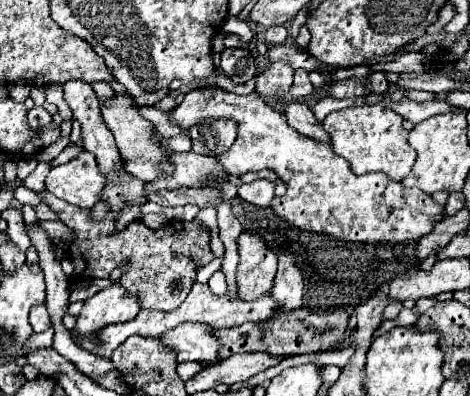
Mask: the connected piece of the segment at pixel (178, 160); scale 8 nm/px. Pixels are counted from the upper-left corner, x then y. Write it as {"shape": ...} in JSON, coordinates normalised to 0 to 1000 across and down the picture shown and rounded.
{"shape":[[[398,384],[398,389],[364,389],[360,409],[368,414],[368,439],[364,444],[343,444],[317,465],[309,465],[309,495],[321,485],[343,485],[343,480],[377,480],[377,475],[398,475],[398,470],[428,470],[428,444],[445,439],[462,455],[462,465],[483,460],[483,439],[474,439],[474,424],[462,399],[453,394],[428,394],[419,384]]]}

